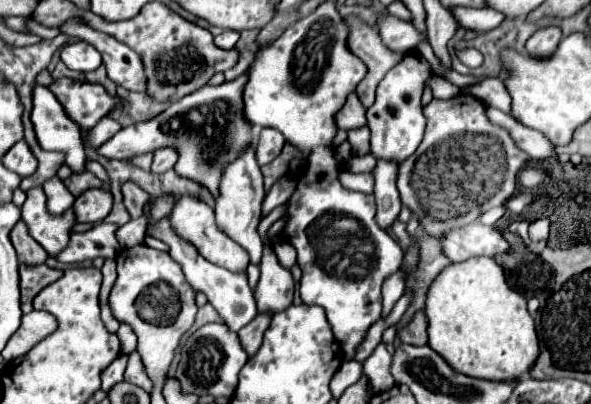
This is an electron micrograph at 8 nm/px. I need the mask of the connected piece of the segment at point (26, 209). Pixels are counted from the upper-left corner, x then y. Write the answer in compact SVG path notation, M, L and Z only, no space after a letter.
M33 187L27 191L27 201L23 203L23 221L29 227L29 233L41 243L51 257L55 257L71 237L71 229L77 223L73 207L69 207L61 215L53 215L47 211L47 197L41 187Z

